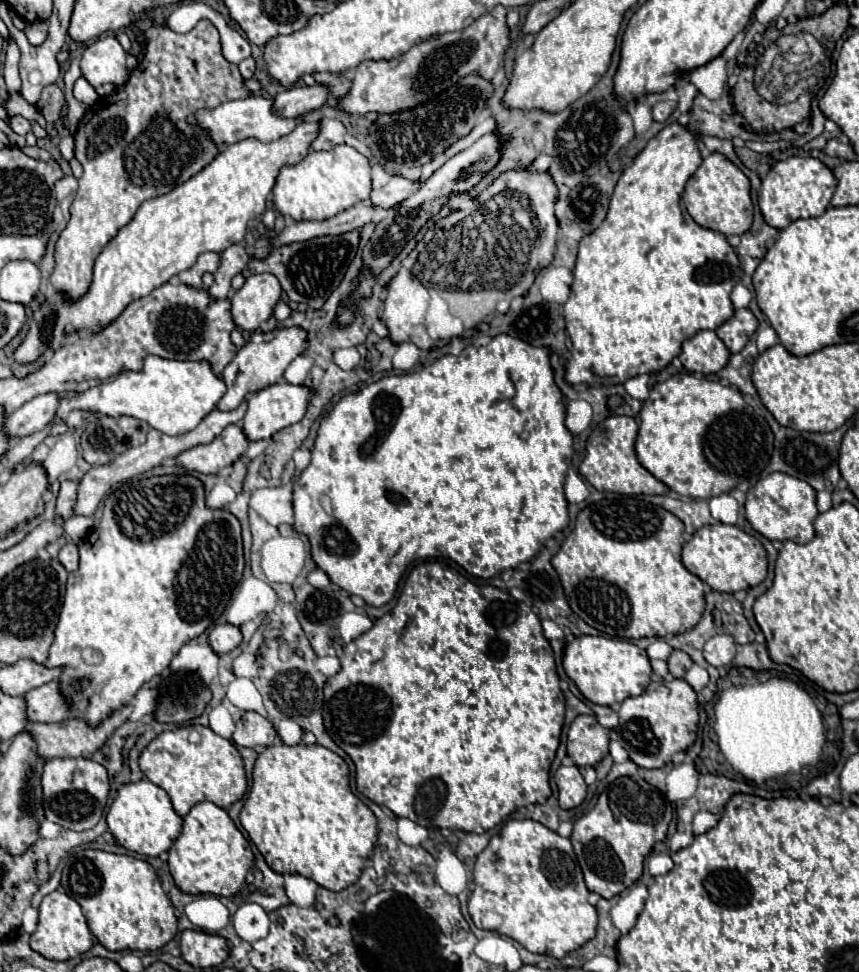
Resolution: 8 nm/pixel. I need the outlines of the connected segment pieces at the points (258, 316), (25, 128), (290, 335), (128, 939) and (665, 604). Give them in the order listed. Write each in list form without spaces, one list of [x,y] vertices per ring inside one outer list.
[[[252,274],[244,286],[234,290],[230,300],[230,314],[238,328],[254,332],[274,312],[274,304],[280,300],[282,288],[272,274]]]
[[[10,116],[10,118],[8,118],[8,126],[10,126],[16,134],[20,134],[20,136],[26,136],[26,134],[32,130],[30,122],[28,122],[24,116]]]
[[[300,326],[276,328],[272,332],[260,332],[260,334],[254,332],[250,336],[250,340],[238,350],[234,360],[222,372],[222,380],[226,382],[228,390],[226,390],[224,398],[220,400],[218,408],[220,410],[234,410],[240,406],[240,402],[246,398],[246,394],[256,392],[264,386],[274,384],[274,382],[280,382],[284,378],[284,370],[288,368],[288,364],[296,356],[300,356],[306,348],[308,348],[308,334]]]
[[[92,848],[76,850],[66,858],[62,890],[82,906],[92,934],[108,950],[158,950],[178,932],[174,906],[146,860]]]
[[[634,496],[604,498],[586,506],[576,520],[576,528],[560,546],[552,558],[552,566],[558,570],[570,608],[592,628],[610,638],[664,638],[694,628],[704,612],[704,582],[690,574],[682,560],[680,550],[684,544],[682,522],[664,510]]]

